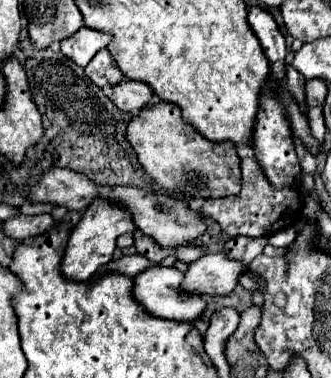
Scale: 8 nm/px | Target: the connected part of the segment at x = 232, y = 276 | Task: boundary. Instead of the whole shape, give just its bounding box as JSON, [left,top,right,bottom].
[183,253,249,295]

